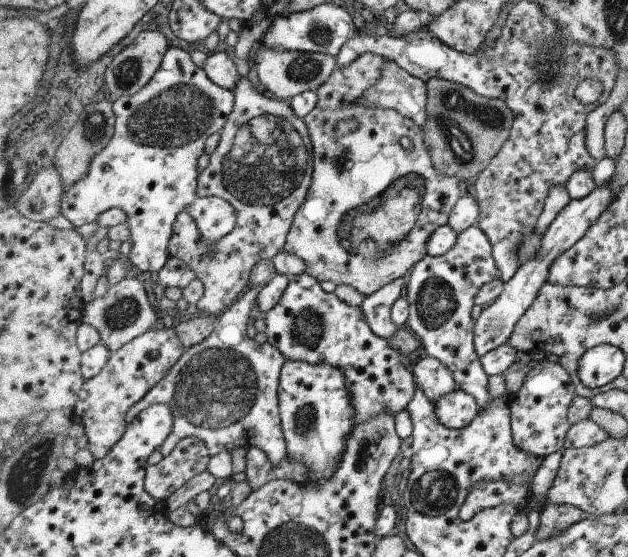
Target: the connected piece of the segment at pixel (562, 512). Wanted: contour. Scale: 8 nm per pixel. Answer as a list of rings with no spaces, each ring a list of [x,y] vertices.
[[[550,505],[542,511],[540,517],[540,529],[536,529],[536,541],[560,535],[568,527],[574,527],[584,519],[584,513],[581,509],[573,505]]]

